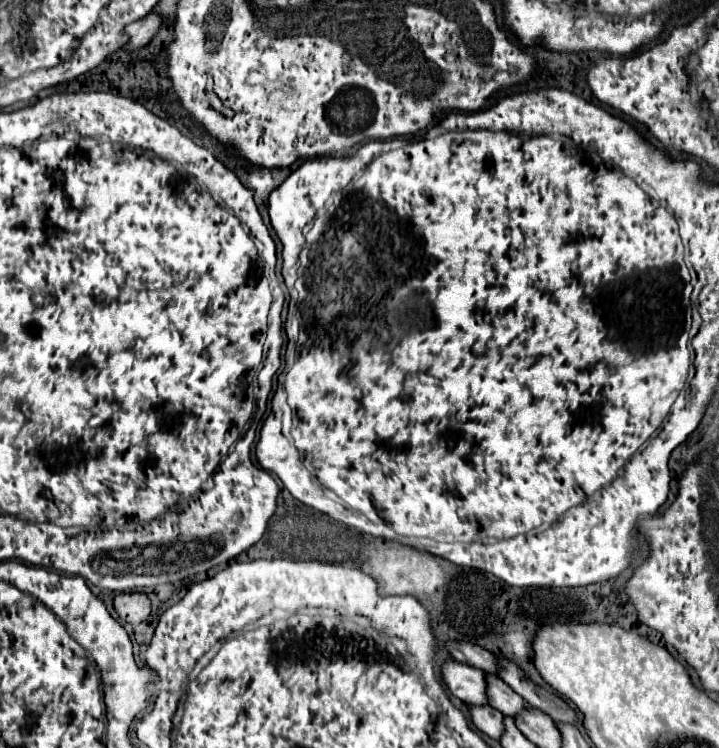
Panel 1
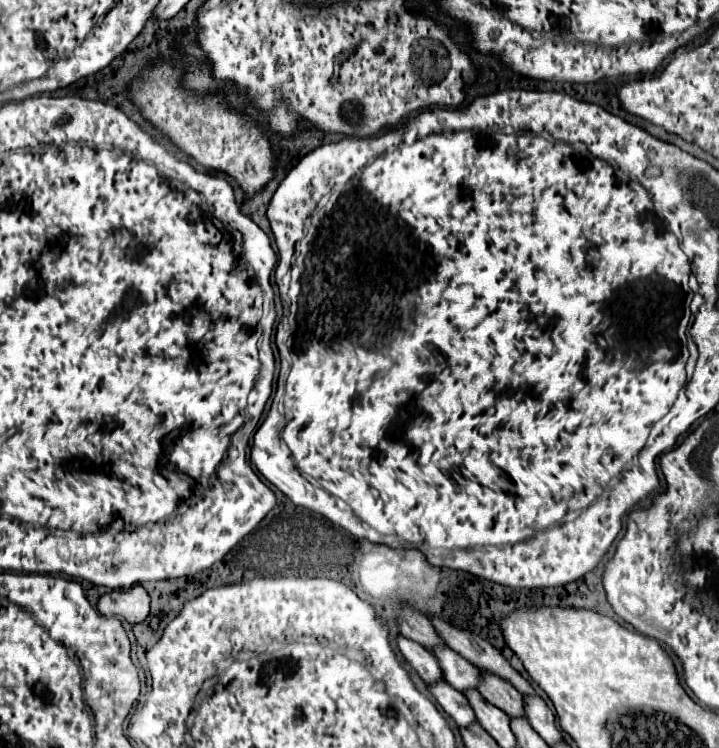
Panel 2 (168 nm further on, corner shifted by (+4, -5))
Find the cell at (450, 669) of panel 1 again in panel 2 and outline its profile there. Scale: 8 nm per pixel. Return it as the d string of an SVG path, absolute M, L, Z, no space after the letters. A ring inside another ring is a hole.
M404 636L398 638L398 648L426 684L438 684L444 680L444 672L440 668L440 662L436 660L436 656L432 652L424 650L420 644L416 644Z

